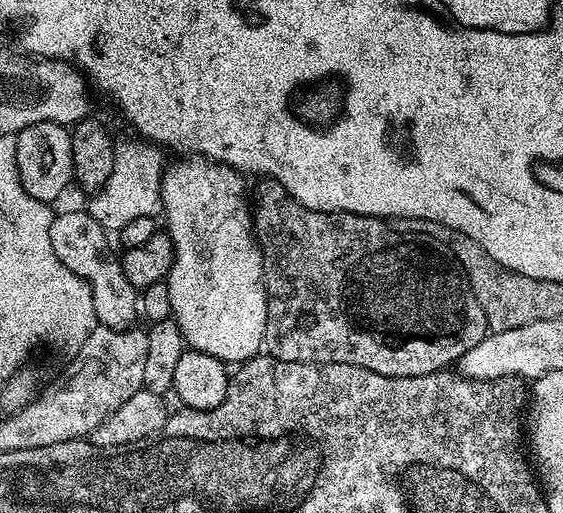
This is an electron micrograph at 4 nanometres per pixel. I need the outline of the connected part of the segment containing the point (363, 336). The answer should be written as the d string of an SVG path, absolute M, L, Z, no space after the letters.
M263 178L260 181L260 184L253 188L253 223L255 238L259 242L259 249L263 255L263 281L267 287L267 321L263 335L263 348L266 355L277 358L281 362L361 366L365 370L373 370L377 374L386 376L424 376L450 369L469 350L473 350L477 342L481 342L488 336L487 319L473 290L465 288L465 282L453 276L453 272L449 272L449 268L445 268L443 264L447 248L444 244L428 236L398 232L390 223L376 216L309 210L290 196L285 186L281 186L281 182L270 178Z

